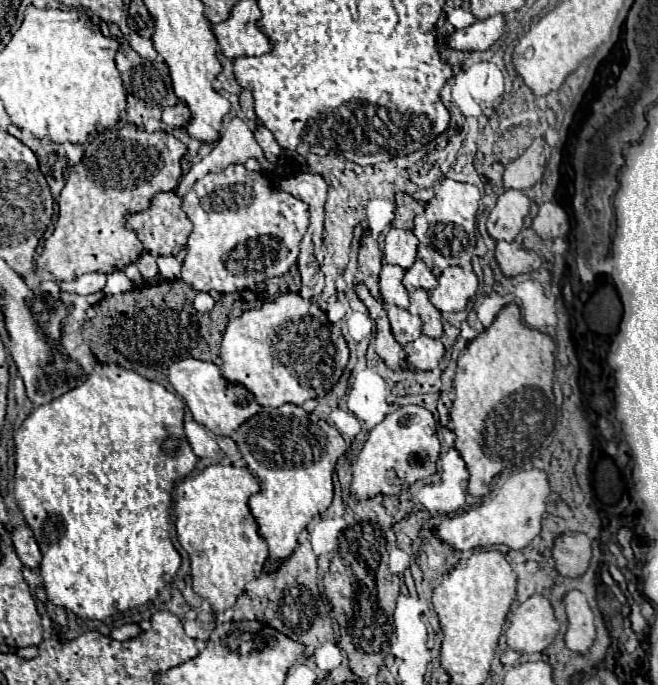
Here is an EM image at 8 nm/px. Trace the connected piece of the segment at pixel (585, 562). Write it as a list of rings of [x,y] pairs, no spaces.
[[[584,533],[576,535],[560,535],[554,543],[552,557],[556,563],[556,571],[564,577],[582,577],[590,565],[592,547],[590,539]]]

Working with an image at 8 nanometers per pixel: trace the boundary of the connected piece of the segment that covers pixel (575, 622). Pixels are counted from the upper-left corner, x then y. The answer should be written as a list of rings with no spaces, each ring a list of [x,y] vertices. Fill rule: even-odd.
[[[570,591],[564,597],[566,615],[568,615],[568,631],[566,631],[566,647],[576,653],[584,653],[596,639],[594,629],[594,613],[586,601],[586,595],[580,591]]]

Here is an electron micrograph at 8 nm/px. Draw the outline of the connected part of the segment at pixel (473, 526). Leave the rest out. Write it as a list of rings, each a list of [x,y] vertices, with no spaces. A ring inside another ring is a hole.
[[[530,469],[530,471],[514,473],[508,477],[502,489],[496,495],[492,495],[490,501],[482,503],[476,509],[464,511],[456,517],[446,517],[438,527],[438,537],[460,551],[470,551],[476,547],[488,547],[500,543],[508,545],[510,549],[524,549],[540,533],[540,521],[546,511],[548,495],[550,495],[550,485],[544,471]]]

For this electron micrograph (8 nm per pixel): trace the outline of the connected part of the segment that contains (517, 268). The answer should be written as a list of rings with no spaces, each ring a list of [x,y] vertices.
[[[498,241],[496,243],[496,261],[506,277],[516,277],[522,273],[532,273],[540,269],[540,257],[534,251],[526,251],[520,243]]]

